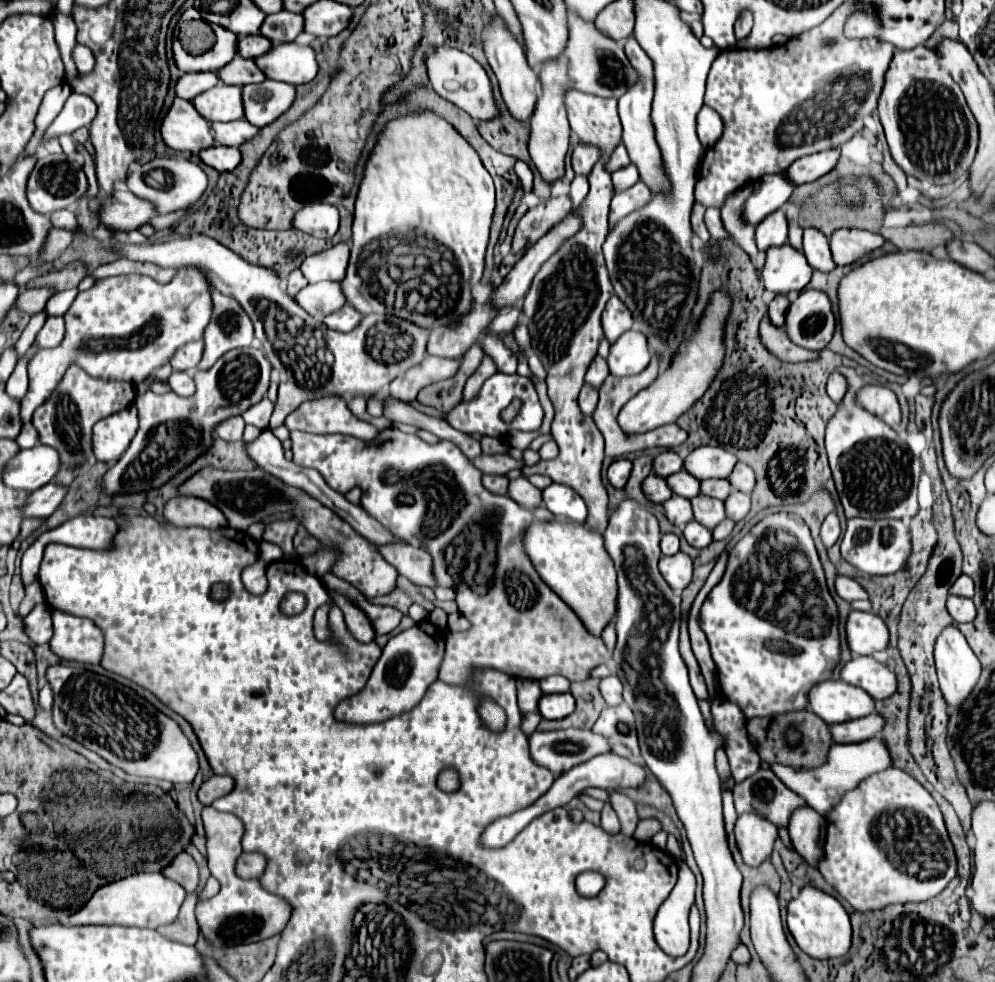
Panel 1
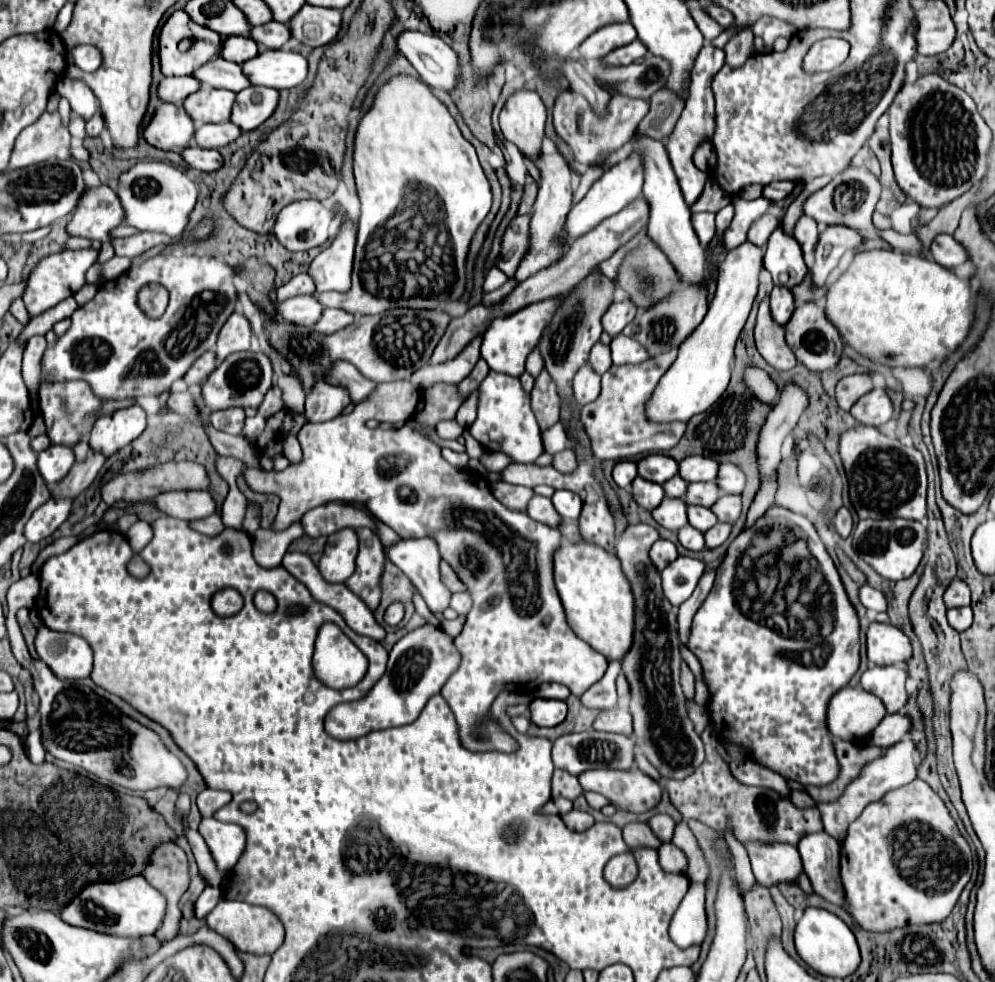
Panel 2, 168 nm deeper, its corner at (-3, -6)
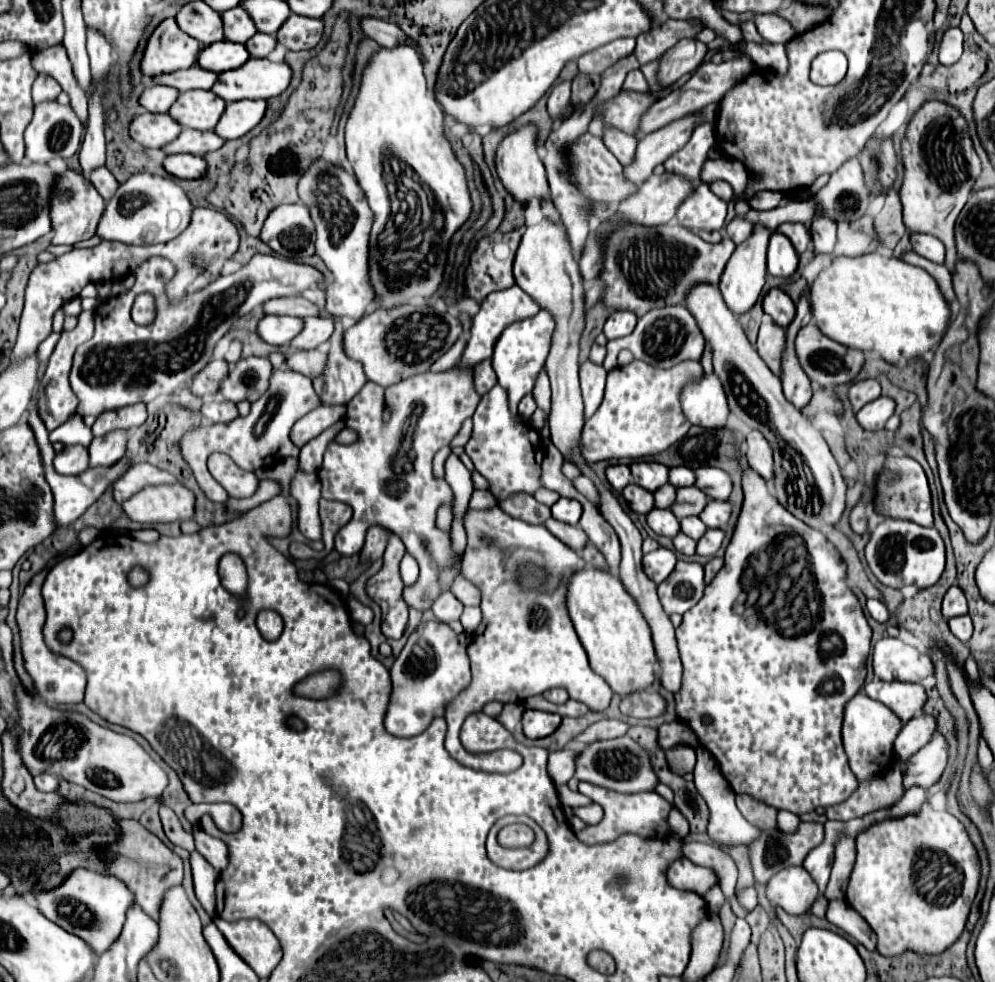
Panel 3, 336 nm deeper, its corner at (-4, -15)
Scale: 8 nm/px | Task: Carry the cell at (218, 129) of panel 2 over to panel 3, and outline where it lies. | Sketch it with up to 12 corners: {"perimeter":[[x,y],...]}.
{"perimeter":[[183,129],[163,153],[205,155],[225,143],[213,131]]}

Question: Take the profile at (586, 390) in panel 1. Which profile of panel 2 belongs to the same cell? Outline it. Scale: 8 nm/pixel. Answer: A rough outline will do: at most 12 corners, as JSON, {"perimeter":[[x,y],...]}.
{"perimeter":[[586,364],[574,376],[580,406],[600,394],[600,376]]}

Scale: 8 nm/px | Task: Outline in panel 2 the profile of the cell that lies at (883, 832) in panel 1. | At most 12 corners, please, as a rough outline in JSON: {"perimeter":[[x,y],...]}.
{"perimeter":[[920,778],[848,826],[844,908],[872,932],[944,920],[972,854]]}

